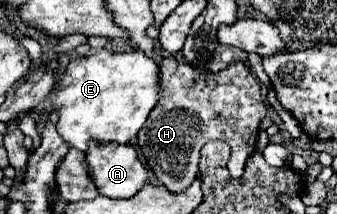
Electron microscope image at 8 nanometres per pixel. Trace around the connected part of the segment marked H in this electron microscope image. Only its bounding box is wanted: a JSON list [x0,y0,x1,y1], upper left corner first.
[137,55,267,193]

